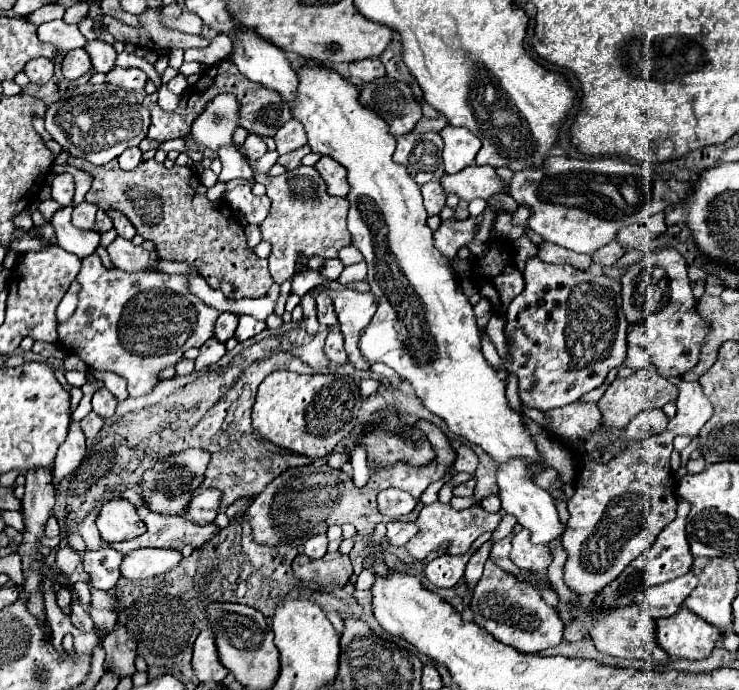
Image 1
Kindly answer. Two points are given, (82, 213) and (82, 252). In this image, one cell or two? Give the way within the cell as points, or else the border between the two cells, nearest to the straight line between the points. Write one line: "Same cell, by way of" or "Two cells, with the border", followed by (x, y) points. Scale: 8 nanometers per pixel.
Two cells, with the border (73, 208), (72, 223), (77, 228), (83, 230), (93, 229)

